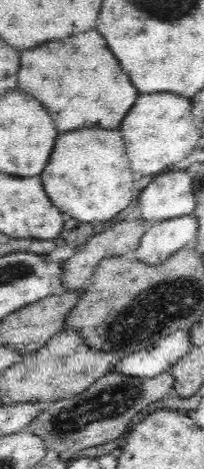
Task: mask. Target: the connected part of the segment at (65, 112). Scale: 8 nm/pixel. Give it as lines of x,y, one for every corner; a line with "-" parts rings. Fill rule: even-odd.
94,29
64,39
64,47
60,47
60,43
48,43
36,51
22,51
18,87
40,103
46,103
44,107
54,117
60,133
80,127
116,129
138,99
138,89
120,69
104,37

